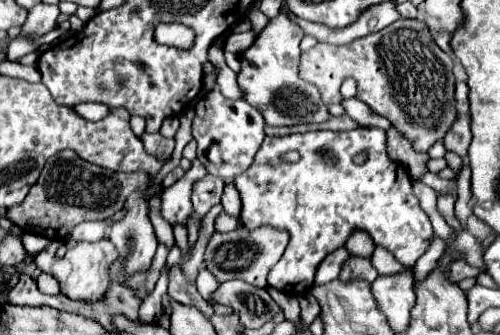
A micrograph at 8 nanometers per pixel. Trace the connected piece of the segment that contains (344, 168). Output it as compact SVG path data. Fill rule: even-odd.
M360 126L352 132L318 130L318 132L292 134L282 138L266 136L254 158L254 164L244 174L240 174L234 180L234 184L242 196L240 222L244 228L252 230L258 226L272 226L278 230L286 230L290 234L290 244L284 256L268 274L268 286L288 294L310 290L318 264L332 250L342 248L354 230L368 232L376 246L388 250L400 264L408 268L412 268L414 262L428 250L434 236L430 220L426 212L420 208L420 202L412 192L412 182L408 172L402 168L400 162L394 162L388 156L386 130L380 130L380 128ZM290 150L298 150L298 154L302 156L296 164L286 164L280 160L280 154ZM362 150L368 152L368 160L362 166L356 166L352 158Z

